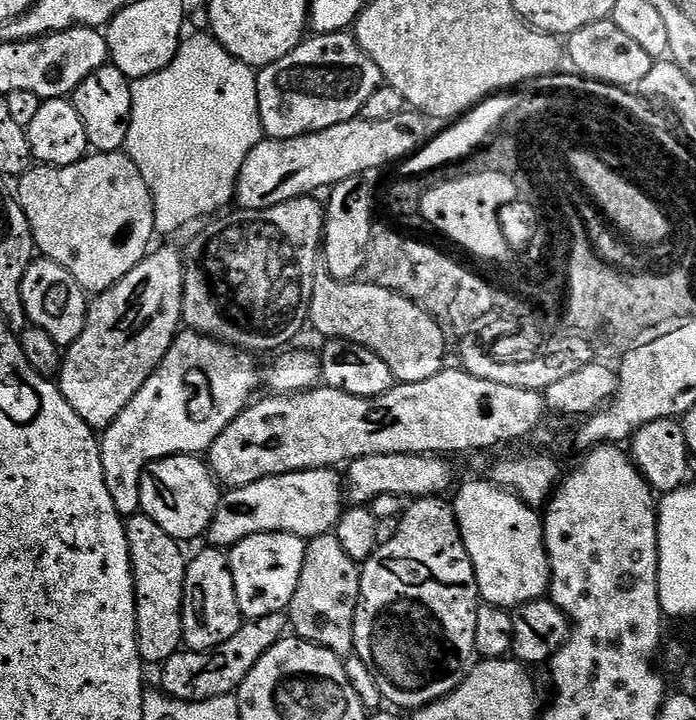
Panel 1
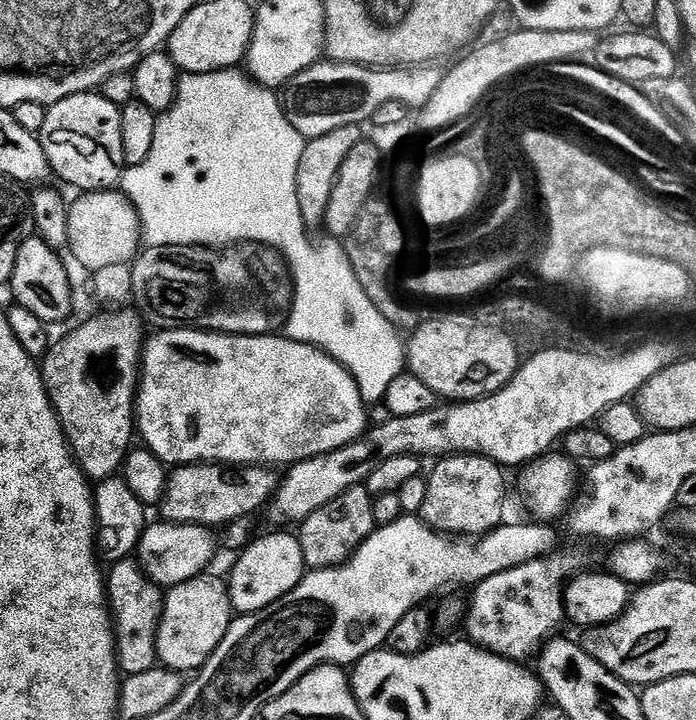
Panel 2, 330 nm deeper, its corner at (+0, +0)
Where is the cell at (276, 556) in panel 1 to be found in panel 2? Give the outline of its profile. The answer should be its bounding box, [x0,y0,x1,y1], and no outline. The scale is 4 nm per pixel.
[226,532,306,614]

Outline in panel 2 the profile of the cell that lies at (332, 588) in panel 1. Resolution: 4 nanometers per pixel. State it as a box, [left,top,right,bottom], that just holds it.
[298,484,378,569]

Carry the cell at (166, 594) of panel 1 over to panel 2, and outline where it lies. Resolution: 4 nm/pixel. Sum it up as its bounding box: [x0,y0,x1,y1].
[106,559,165,676]

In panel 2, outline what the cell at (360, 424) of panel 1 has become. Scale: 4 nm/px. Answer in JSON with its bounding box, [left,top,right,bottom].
[158,462,278,526]

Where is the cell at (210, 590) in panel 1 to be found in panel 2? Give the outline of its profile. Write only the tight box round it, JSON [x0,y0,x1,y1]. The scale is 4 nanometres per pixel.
[156,575,234,674]

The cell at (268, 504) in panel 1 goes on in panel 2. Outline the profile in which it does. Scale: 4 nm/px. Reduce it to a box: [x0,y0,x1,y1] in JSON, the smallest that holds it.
[138,523,218,589]

